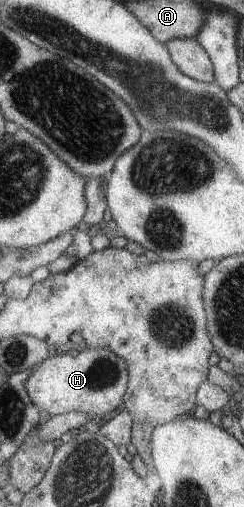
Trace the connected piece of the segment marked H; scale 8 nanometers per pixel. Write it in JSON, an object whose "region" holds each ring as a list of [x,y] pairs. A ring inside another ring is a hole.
{"region":[[[87,347],[78,349],[77,355],[60,354],[44,359],[37,365],[36,370],[28,373],[28,377],[23,381],[25,393],[29,396],[31,403],[37,409],[40,409],[43,417],[76,411],[77,413],[85,413],[85,415],[92,415],[97,418],[104,413],[113,411],[121,403],[121,397],[126,393],[128,372],[127,364],[121,357],[113,353],[113,351],[109,351],[109,349]]]}

